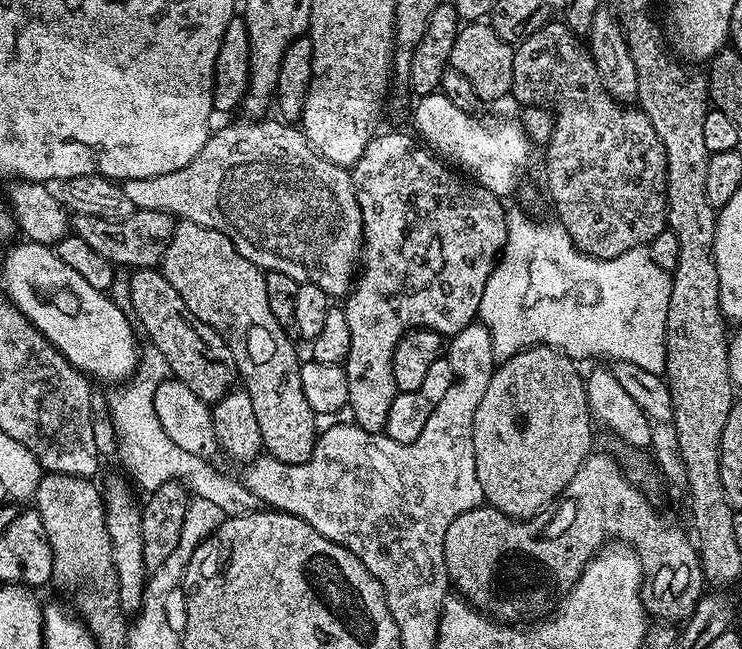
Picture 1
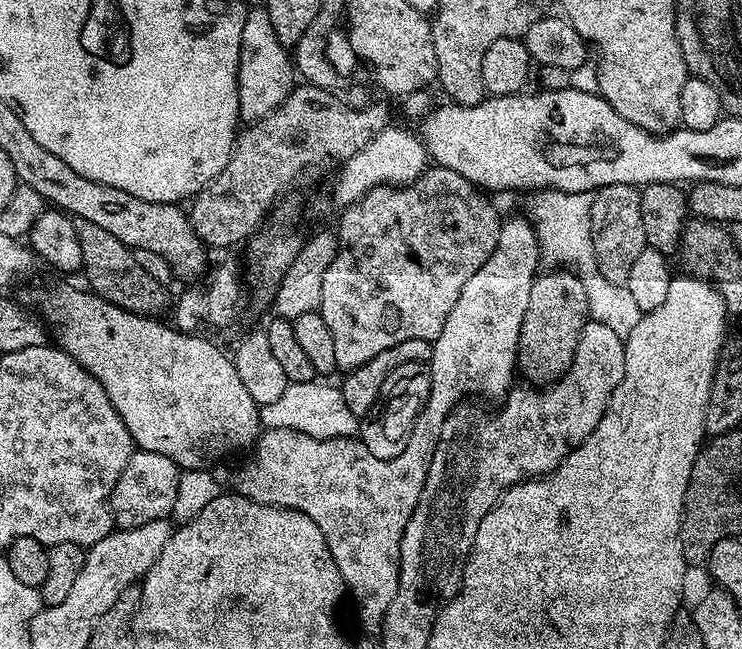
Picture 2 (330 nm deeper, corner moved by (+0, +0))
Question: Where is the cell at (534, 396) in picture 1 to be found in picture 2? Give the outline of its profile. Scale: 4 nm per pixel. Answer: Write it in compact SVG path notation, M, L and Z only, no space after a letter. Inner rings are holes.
M548 270L548 273L537 275L530 286L530 303L526 305L526 318L522 318L520 331L520 350L518 368L529 385L551 386L568 373L568 367L574 362L574 354L578 350L578 338L588 325L590 313L586 286L580 277L571 270Z

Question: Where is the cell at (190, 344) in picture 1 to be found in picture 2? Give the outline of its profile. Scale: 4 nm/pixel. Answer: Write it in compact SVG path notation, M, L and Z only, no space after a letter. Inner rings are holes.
M94 222L77 223L78 242L82 242L82 276L88 279L87 287L101 296L106 302L126 309L139 316L159 317L159 312L169 311L168 291L165 285L154 282L142 266L138 266L133 249L126 247L114 234L102 230L102 226L94 226Z

